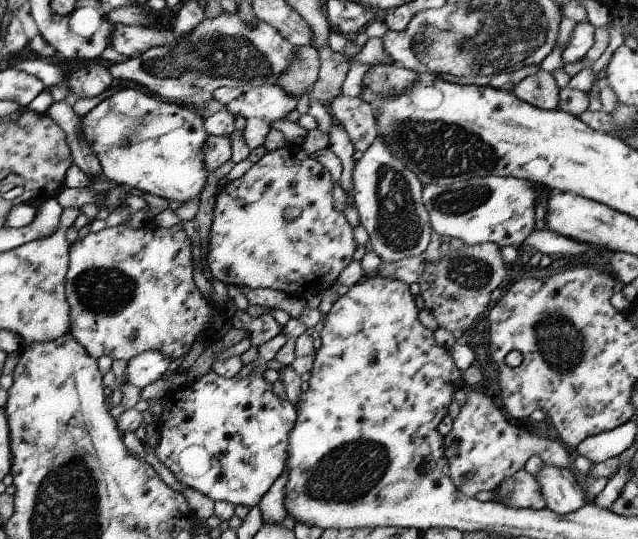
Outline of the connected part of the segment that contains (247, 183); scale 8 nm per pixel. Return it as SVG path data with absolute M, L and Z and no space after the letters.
M283 147L282 149L277 149L277 151L267 152L257 163L253 164L253 167L243 177L229 182L218 190L215 209L213 209L213 225L211 225L211 233L209 233L209 247L207 247L209 249L207 265L213 274L213 278L227 286L273 289L301 300L306 300L317 294L323 295L328 290L331 290L335 283L338 282L341 272L353 261L353 255L358 248L358 244L354 239L353 227L347 222L343 211L339 212L334 209L333 182L330 172L319 161L310 157L291 157L289 147Z

